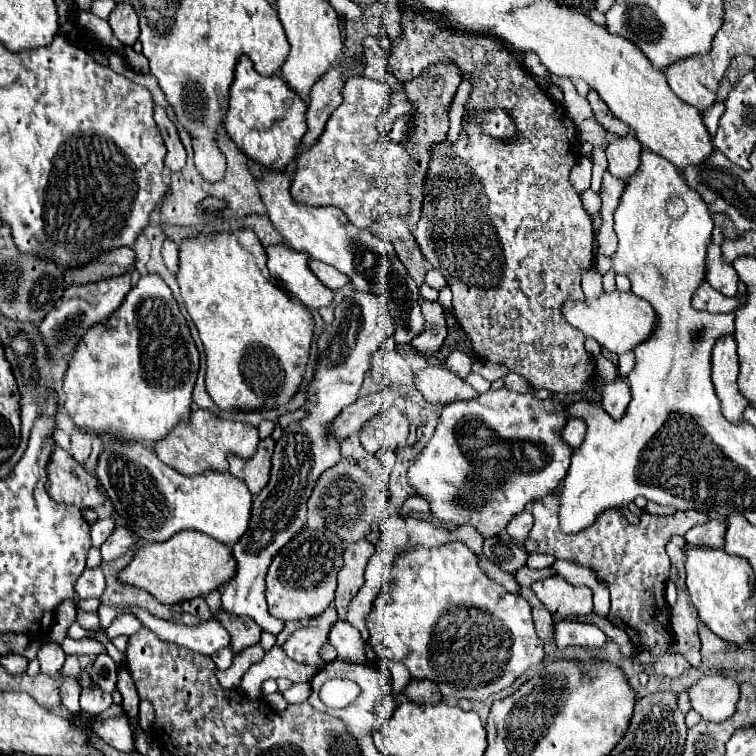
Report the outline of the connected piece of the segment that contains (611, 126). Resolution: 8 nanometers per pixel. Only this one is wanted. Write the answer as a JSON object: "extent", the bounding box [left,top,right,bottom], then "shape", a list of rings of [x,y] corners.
{"extent":[588,89,632,137],"shape":[[[590,89],[588,101],[590,101],[590,105],[592,105],[594,119],[596,119],[608,133],[612,133],[612,135],[616,135],[616,137],[632,135],[632,129],[630,129],[626,123],[622,123],[618,117],[614,117],[614,115],[610,113],[610,109],[606,107],[606,103],[602,103],[602,99],[596,95],[596,91]]]}

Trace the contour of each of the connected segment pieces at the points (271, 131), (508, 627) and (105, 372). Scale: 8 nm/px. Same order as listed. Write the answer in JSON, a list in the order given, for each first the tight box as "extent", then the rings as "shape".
[{"extent":[224,57,306,171],"shape":[[[242,57],[230,87],[224,129],[236,147],[242,149],[252,161],[270,171],[286,171],[286,167],[296,159],[298,145],[306,135],[306,103],[298,99],[298,95],[294,95],[294,91],[290,91],[280,77],[258,75],[252,61]]]},{"extent":[366,541,544,701],"shape":[[[462,541],[436,549],[410,549],[402,553],[390,573],[390,581],[378,593],[366,617],[370,647],[382,659],[400,661],[412,679],[430,679],[440,687],[444,699],[484,701],[508,689],[528,667],[542,663],[544,643],[536,635],[534,617],[524,597],[508,593],[478,565],[478,555]]]},{"extent":[64,275,200,447],"shape":[[[140,275],[122,307],[102,325],[92,327],[76,347],[64,377],[64,407],[74,425],[86,433],[120,443],[144,443],[154,447],[178,423],[188,423],[192,413],[192,389],[200,363],[188,323],[182,317],[172,291],[156,275]]]}]

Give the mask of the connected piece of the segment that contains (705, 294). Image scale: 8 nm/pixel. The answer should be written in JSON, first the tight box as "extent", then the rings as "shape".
{"extent":[692,283,738,313],"shape":[[[702,283],[692,297],[692,305],[694,309],[702,309],[708,313],[730,313],[732,309],[736,309],[738,297],[724,297],[708,283]]]}

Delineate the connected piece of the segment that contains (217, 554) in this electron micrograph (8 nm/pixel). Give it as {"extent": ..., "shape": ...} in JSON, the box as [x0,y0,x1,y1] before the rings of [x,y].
{"extent":[120,531,236,605],"shape":[[[182,531],[164,543],[142,543],[134,561],[120,571],[120,581],[148,591],[164,605],[174,605],[184,599],[206,597],[222,585],[230,583],[236,573],[232,551],[200,531]]]}

